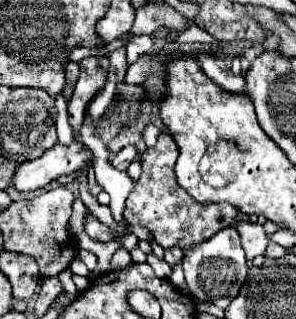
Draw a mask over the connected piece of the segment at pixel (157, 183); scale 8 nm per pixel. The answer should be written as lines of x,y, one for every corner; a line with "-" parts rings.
160,133
156,145
148,147
142,155
142,175
136,181
132,195
126,199
126,221
130,225
146,227
154,235
154,241
164,249
190,249
204,239
210,239
220,229
232,227
240,213
230,203
196,203
176,181
176,159
176,141
168,133

